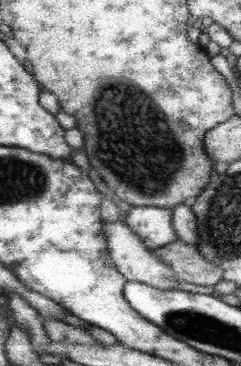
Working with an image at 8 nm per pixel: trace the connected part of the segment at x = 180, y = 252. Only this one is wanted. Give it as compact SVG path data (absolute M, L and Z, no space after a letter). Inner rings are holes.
M181 240L172 245L153 250L168 266L179 282L198 286L215 286L224 278L224 269L208 262L194 246Z

